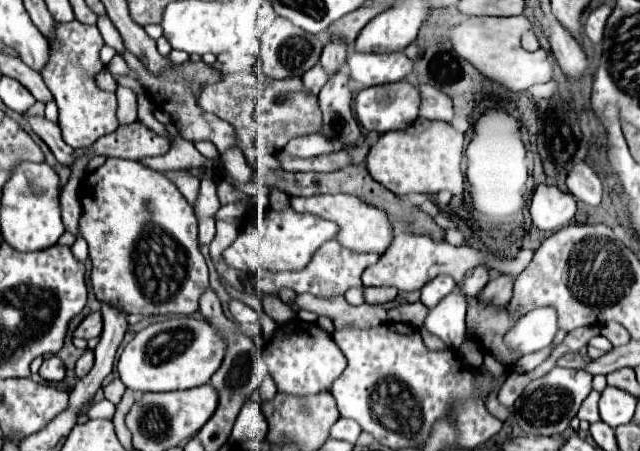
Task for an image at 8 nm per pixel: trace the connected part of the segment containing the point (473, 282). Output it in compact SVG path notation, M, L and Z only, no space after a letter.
M477 265L471 271L467 271L465 281L463 281L465 285L463 285L461 291L469 297L475 297L475 295L481 293L481 289L487 285L487 281L489 281L489 267L487 265Z

